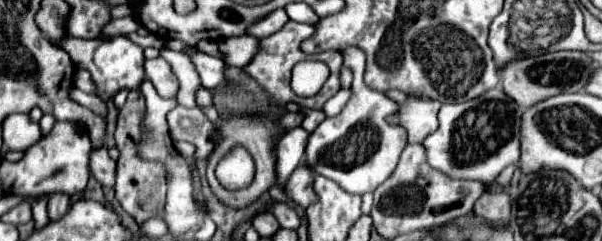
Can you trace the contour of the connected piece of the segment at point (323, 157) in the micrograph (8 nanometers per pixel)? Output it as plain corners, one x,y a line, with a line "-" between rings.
345,48
343,65
353,72
353,96
337,116
325,118
309,136
305,162
315,174
337,182
345,192
365,194
373,192
395,170
399,154
407,146
407,130
403,126
387,122
387,116
393,116
393,112
399,110
399,104
387,98
383,92
365,86
363,52
359,48

